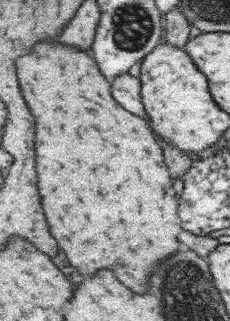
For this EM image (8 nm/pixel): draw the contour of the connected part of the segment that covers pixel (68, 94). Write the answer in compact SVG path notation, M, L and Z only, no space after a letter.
M41 41L35 45L35 51L17 59L17 71L19 71L19 81L21 81L21 89L25 93L25 99L29 101L29 107L33 109L33 115L37 117L37 169L41 173L41 195L43 195L45 213L49 217L49 225L53 225L53 237L57 237L61 249L69 255L71 265L77 267L79 271L85 271L87 275L95 275L99 269L111 269L111 271L115 271L119 281L125 281L125 285L129 285L129 289L133 289L137 293L147 293L149 291L147 277L153 273L151 269L155 269L159 265L159 261L163 261L163 259L171 257L175 251L179 251L179 233L183 231L181 219L177 215L179 199L177 199L177 191L173 189L173 179L171 179L169 167L165 165L163 147L157 143L155 133L145 119L123 109L113 99L111 83L99 71L100 66L93 55L89 55L81 48L63 45L59 41Z

